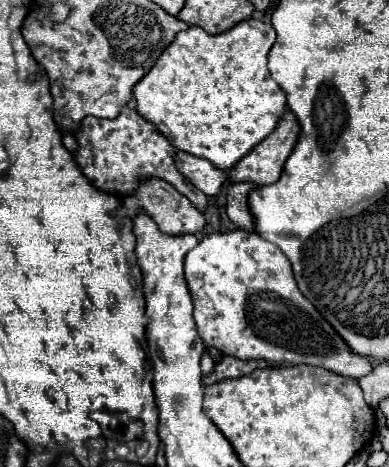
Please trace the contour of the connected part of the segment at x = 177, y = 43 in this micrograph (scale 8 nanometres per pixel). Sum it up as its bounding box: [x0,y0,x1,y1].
[136,18,286,170]

